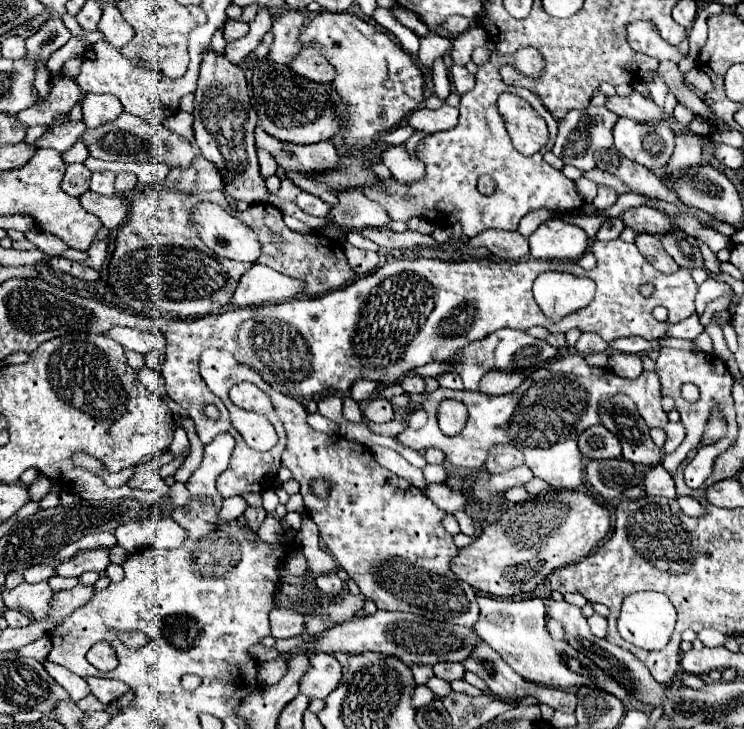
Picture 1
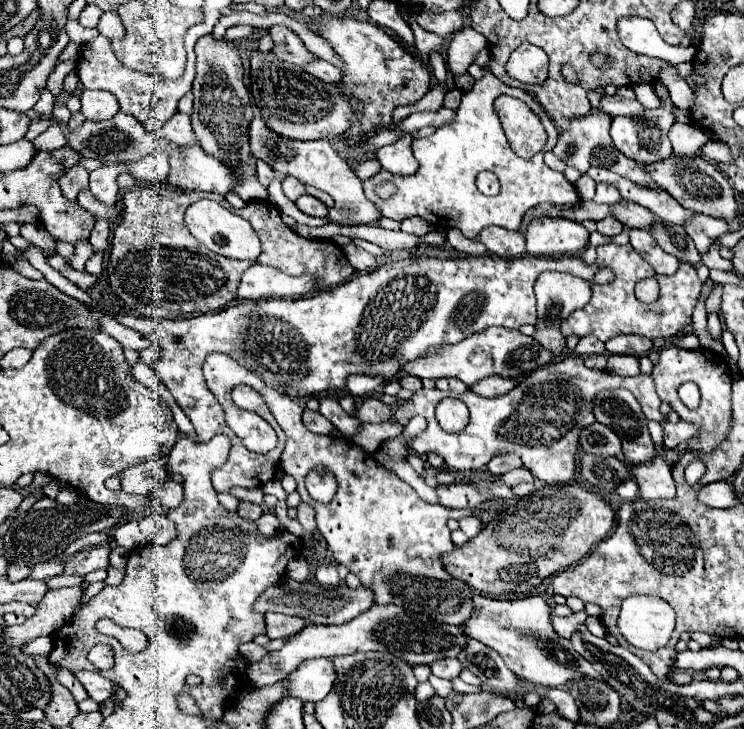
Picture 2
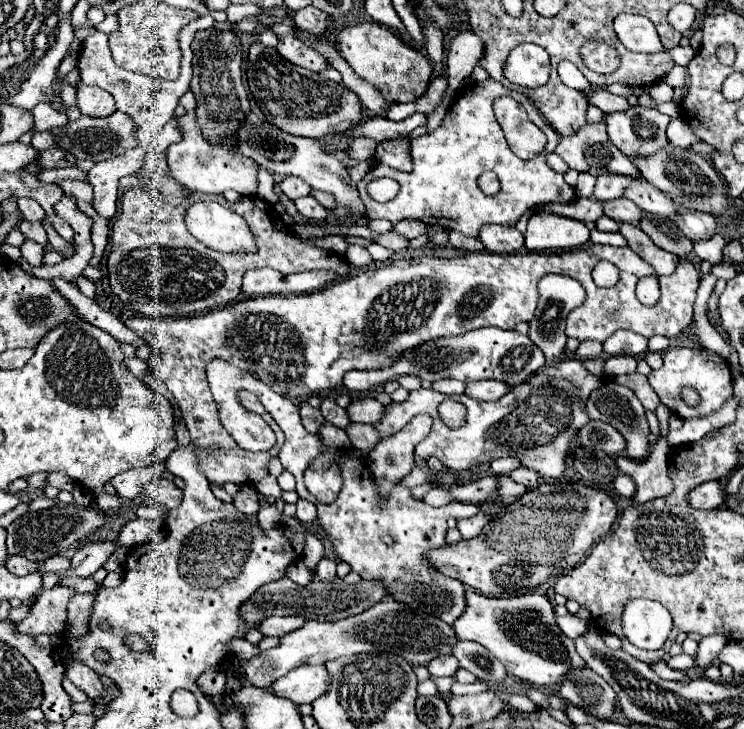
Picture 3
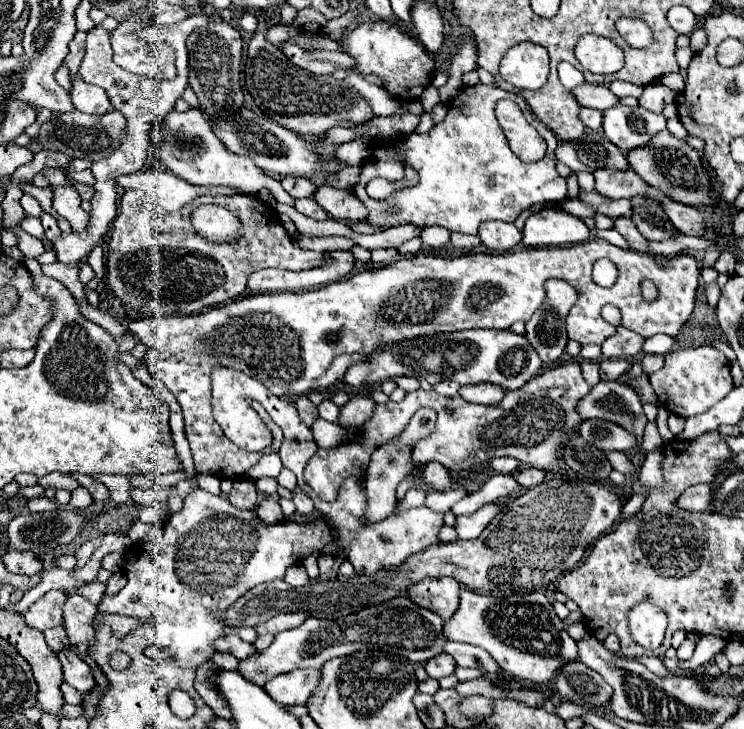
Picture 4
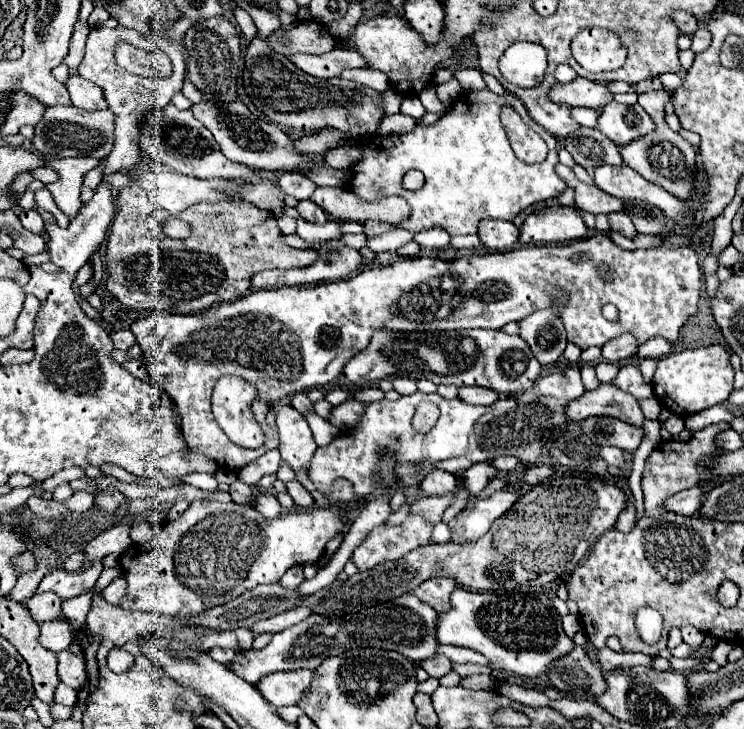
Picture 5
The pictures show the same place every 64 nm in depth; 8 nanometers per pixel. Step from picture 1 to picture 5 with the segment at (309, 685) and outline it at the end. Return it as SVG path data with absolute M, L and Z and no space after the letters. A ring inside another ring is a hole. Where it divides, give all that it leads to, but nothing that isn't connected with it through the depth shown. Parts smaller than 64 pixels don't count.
M292 670L292 672L274 672L256 682L260 694L276 708L298 704L304 688L312 682L312 670Z

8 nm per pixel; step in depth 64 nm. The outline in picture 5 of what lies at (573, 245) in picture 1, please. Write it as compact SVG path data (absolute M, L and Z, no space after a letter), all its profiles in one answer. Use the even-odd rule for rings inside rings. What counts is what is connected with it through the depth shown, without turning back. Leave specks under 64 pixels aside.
M550 206L526 216L520 228L520 244L556 244L580 240L588 234L582 216L568 206Z

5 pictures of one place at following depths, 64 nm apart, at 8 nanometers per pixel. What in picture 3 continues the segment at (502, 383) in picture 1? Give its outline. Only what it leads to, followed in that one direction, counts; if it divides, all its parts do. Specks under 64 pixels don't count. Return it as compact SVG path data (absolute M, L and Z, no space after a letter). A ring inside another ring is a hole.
M482 380L482 382L472 382L466 386L464 394L472 396L474 400L484 400L484 402L492 402L492 400L500 400L504 394L508 392L506 384L500 384L498 380Z

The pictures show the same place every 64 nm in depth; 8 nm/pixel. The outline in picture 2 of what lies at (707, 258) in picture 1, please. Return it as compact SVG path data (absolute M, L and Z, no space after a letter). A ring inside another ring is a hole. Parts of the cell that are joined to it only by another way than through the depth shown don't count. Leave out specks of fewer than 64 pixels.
M696 214L692 220L684 222L684 230L694 240L696 248L700 252L706 252L716 236L722 236L728 232L728 224L724 220L718 220L712 216Z

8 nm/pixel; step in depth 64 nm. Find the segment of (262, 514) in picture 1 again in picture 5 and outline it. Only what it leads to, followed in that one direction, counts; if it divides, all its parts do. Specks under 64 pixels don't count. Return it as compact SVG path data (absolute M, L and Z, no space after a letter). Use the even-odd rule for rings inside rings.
M234 482L232 486L230 486L230 496L232 496L232 502L240 502L240 504L248 504L248 502L252 502L252 496L254 496L254 492L252 492L252 488L250 486L246 486L246 484L242 484L242 482Z

